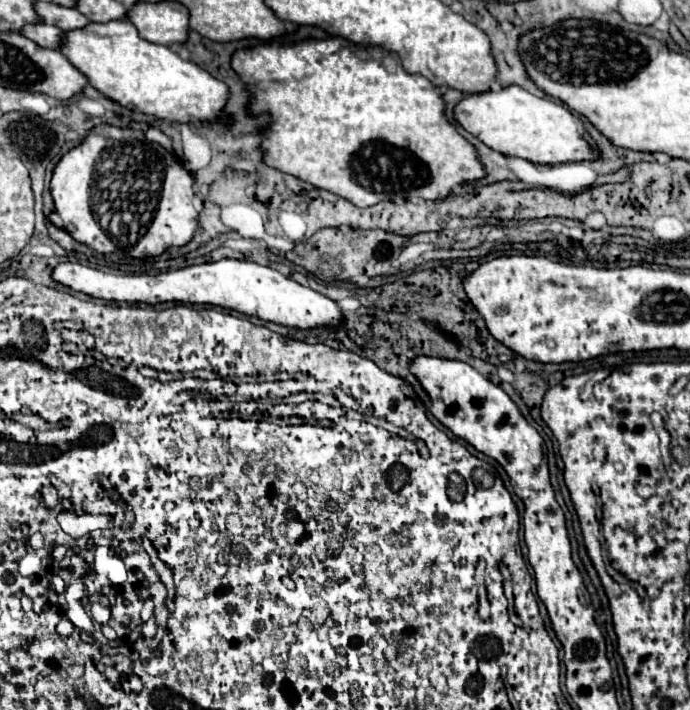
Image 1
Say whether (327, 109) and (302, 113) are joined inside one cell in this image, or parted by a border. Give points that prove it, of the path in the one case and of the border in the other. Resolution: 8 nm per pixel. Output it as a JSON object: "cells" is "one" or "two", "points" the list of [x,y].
{"cells":"one","points":[[314,108]]}

